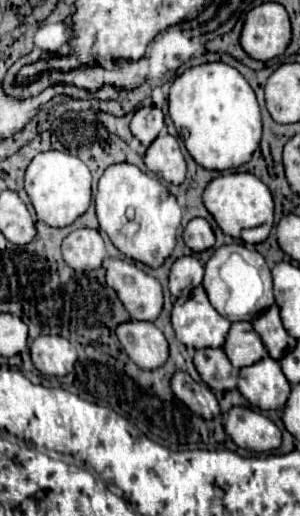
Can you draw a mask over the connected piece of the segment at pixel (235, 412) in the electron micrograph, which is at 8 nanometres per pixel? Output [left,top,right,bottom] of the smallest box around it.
[224,406,282,452]

